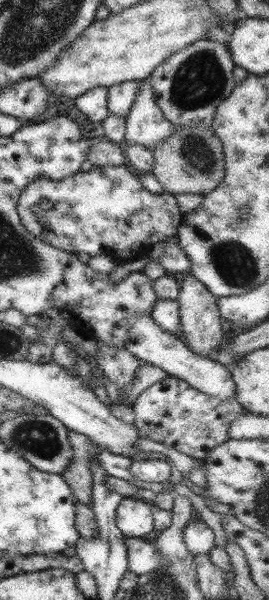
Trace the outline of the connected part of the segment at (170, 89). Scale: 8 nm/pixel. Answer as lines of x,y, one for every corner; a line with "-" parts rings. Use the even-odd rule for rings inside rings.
209,40
192,43
154,67
148,78
154,103
173,127
211,127
216,107
237,85
232,78
234,67
226,46

